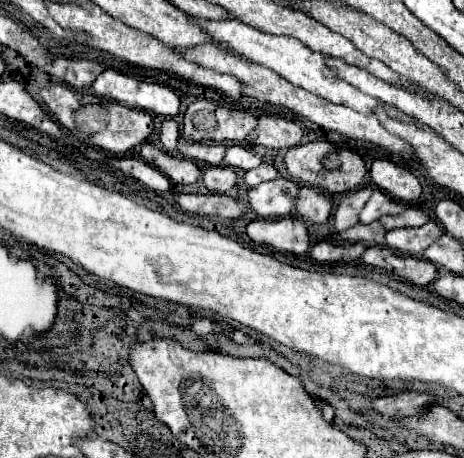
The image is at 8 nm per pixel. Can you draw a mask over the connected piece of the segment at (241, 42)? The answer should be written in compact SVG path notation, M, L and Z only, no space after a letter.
M194 19L198 27L204 27L204 31L216 41L216 43L222 43L226 45L228 49L232 49L234 53L246 57L248 61L252 63L258 63L258 65L264 65L272 71L276 71L278 75L282 75L284 79L288 79L290 83L310 91L310 93L316 93L318 97L324 97L332 103L344 103L348 105L350 109L358 111L358 113L364 113L364 115L370 115L376 107L384 107L390 115L394 117L400 117L404 121L410 121L410 123L416 123L412 117L404 115L402 111L398 111L396 107L388 107L386 103L370 97L370 95L364 95L360 93L356 87L352 87L350 83L338 79L326 65L324 65L324 55L322 53L316 53L316 51L310 51L306 45L302 45L298 39L292 39L292 37L284 37L284 35L268 35L268 33L262 33L258 29L252 29L236 19L224 19L224 21L210 21L210 19Z

